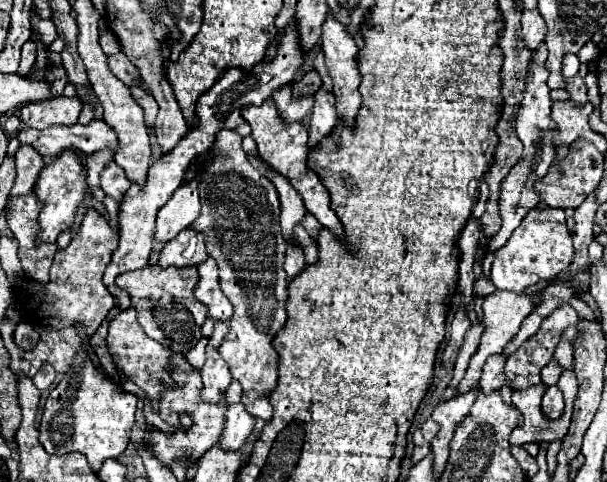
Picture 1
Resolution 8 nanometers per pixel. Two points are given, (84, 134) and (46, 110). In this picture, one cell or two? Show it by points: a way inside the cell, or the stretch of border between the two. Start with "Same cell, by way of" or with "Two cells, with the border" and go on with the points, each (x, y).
Two cells, with the border (23, 127), (41, 130), (46, 129), (47, 127), (52, 127), (53, 125), (69, 126), (78, 123)

